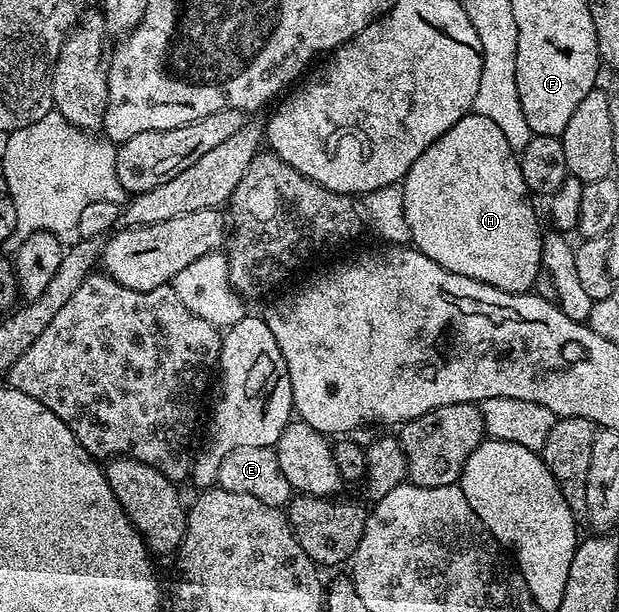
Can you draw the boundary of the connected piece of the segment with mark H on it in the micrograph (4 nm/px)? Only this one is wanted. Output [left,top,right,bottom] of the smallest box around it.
[401,112,543,293]

